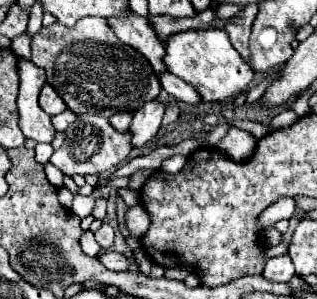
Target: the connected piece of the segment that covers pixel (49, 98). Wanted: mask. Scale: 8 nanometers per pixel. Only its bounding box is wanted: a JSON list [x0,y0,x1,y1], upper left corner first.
[39,83,67,115]

